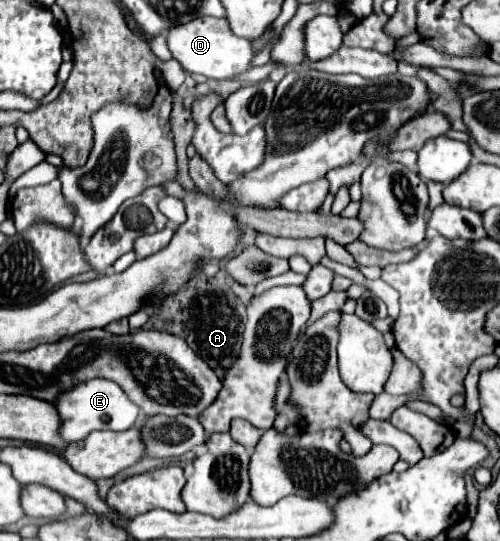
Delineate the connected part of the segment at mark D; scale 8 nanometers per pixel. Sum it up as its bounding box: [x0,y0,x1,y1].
[166,17,252,79]

